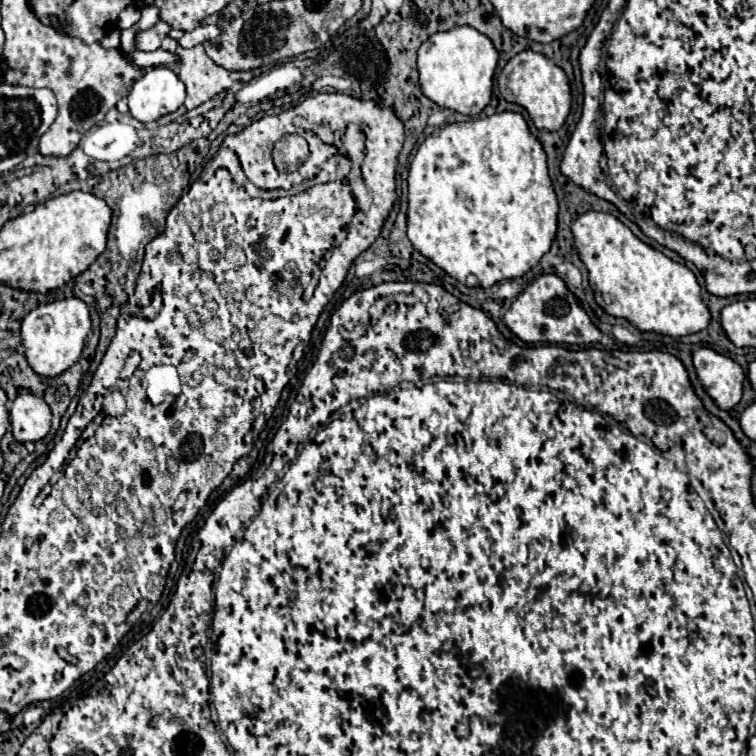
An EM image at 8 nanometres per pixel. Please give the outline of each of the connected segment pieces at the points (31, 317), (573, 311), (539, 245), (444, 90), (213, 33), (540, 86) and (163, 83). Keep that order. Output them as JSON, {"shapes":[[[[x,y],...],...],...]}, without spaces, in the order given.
{"shapes":[[[[71,297],[71,299],[39,305],[21,323],[21,337],[23,337],[23,345],[27,347],[25,357],[31,369],[43,377],[61,375],[81,357],[81,349],[85,345],[89,331],[91,331],[89,309],[81,299]]],[[[557,275],[537,277],[507,309],[503,323],[525,343],[555,343],[555,345],[595,345],[601,341],[601,331],[591,323],[577,297],[565,287]]],[[[513,111],[495,113],[491,117],[481,117],[481,119],[475,119],[475,121],[465,121],[465,123],[451,123],[451,125],[445,125],[443,129],[439,129],[437,133],[429,135],[421,143],[417,155],[413,157],[413,161],[409,165],[409,177],[407,177],[407,183],[409,183],[407,237],[409,237],[409,241],[413,243],[415,251],[419,251],[423,257],[431,259],[437,267],[441,267],[447,275],[451,275],[459,283],[469,283],[473,287],[491,287],[491,285],[495,285],[497,281],[503,281],[503,279],[523,277],[549,251],[551,241],[555,239],[555,231],[557,231],[559,203],[557,203],[553,183],[551,183],[549,173],[547,173],[547,157],[545,157],[545,151],[543,151],[541,143],[531,135],[523,115],[513,113]]],[[[463,25],[453,27],[443,33],[435,33],[419,47],[417,71],[419,71],[419,87],[425,97],[445,109],[453,109],[463,115],[479,115],[491,99],[493,89],[493,73],[497,67],[499,53],[495,51],[489,37],[479,33],[477,29]]],[[[201,25],[201,27],[193,29],[191,33],[185,33],[179,39],[179,45],[181,47],[193,47],[193,45],[199,45],[199,43],[205,43],[205,41],[213,41],[219,35],[221,35],[221,29],[217,25]]],[[[521,51],[503,67],[499,79],[499,91],[505,101],[517,103],[527,109],[533,125],[541,131],[557,131],[565,123],[571,109],[569,79],[553,61],[535,51]]],[[[153,67],[135,81],[129,93],[129,113],[151,123],[167,113],[177,111],[185,101],[185,83],[169,67]]]]}

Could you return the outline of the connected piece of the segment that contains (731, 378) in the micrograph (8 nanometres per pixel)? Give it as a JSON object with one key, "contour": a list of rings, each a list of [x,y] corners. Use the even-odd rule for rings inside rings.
{"contour":[[[701,347],[693,353],[693,365],[705,393],[719,409],[733,409],[741,401],[743,369],[729,357]]]}

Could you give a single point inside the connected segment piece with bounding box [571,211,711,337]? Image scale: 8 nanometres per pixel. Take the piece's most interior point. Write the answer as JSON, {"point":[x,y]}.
{"point":[631,280]}

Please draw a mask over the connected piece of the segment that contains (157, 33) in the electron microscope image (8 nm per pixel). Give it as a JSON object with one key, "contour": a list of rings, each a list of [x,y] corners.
{"contour":[[[159,21],[155,27],[151,27],[147,31],[135,33],[135,41],[133,41],[135,49],[137,51],[155,51],[155,49],[159,49],[161,47],[161,41],[169,33],[169,29],[171,27],[167,23]]]}

